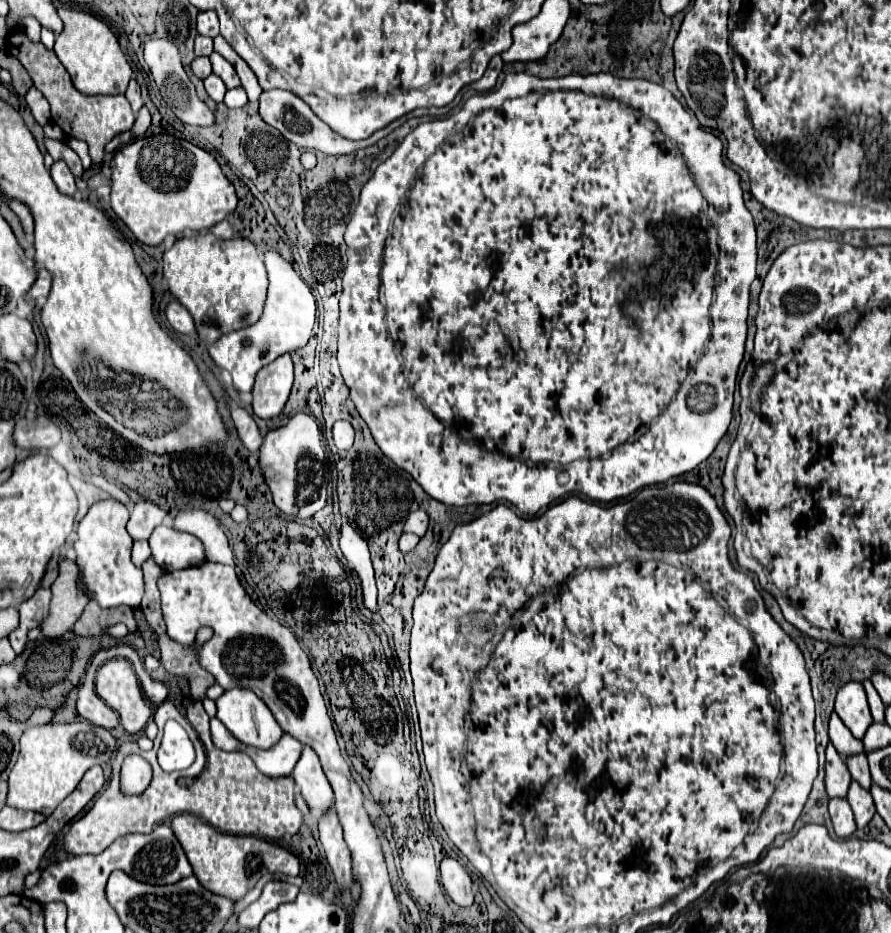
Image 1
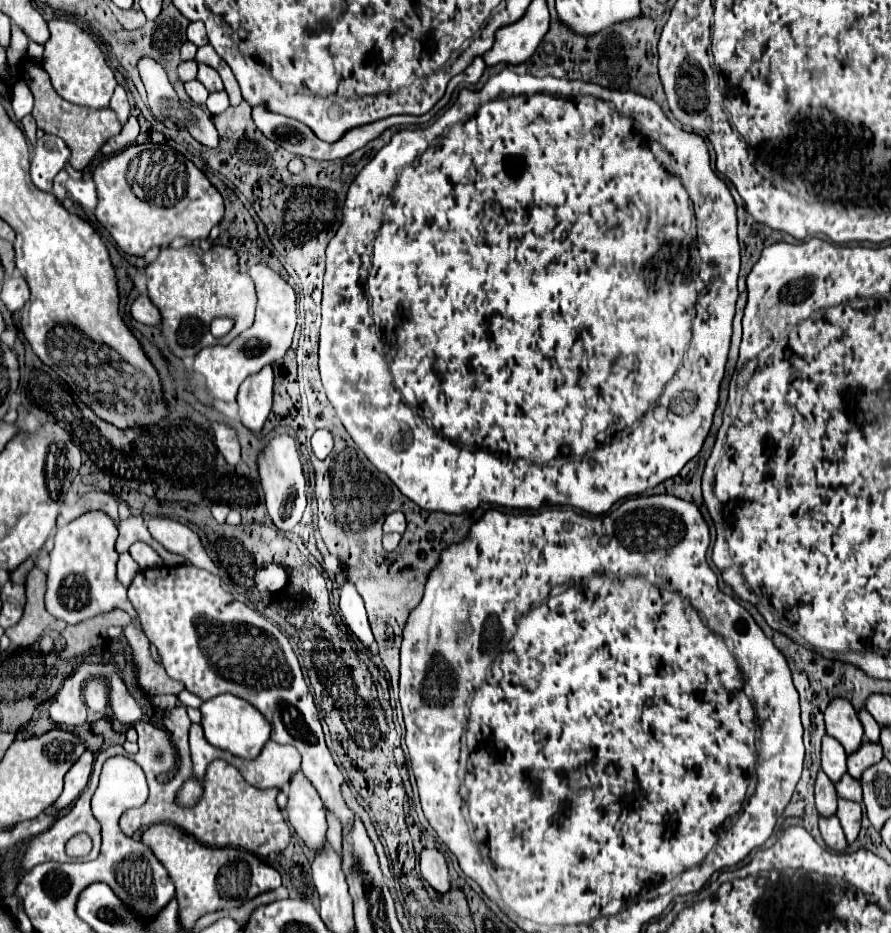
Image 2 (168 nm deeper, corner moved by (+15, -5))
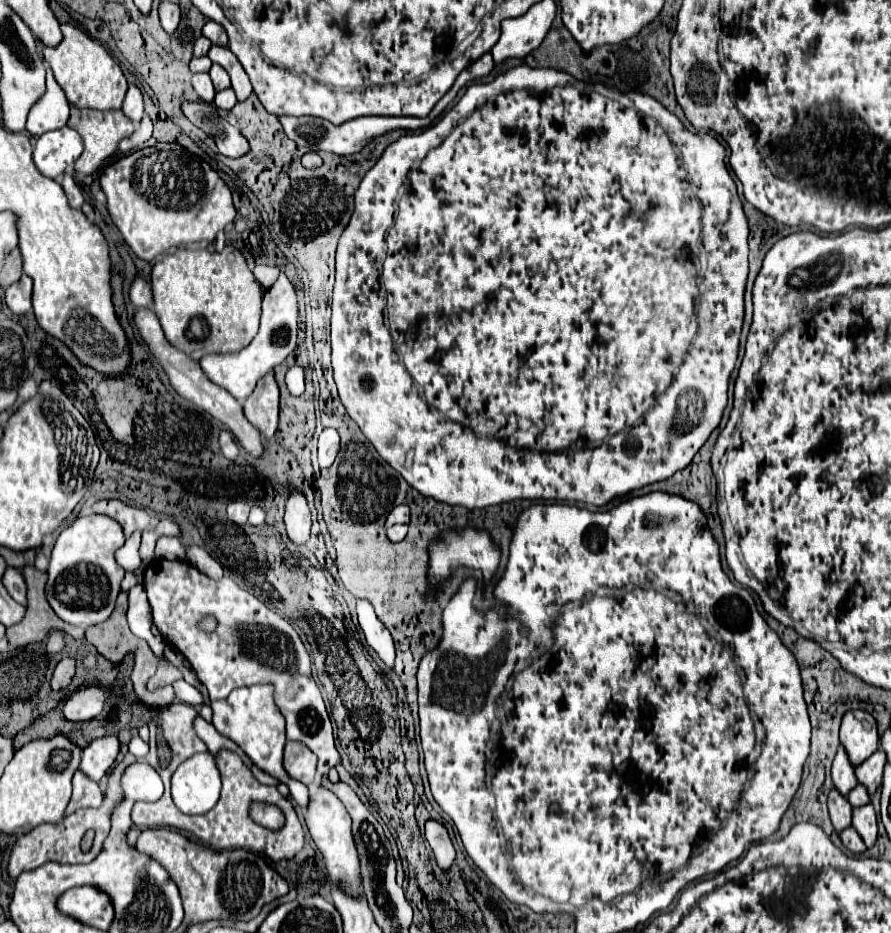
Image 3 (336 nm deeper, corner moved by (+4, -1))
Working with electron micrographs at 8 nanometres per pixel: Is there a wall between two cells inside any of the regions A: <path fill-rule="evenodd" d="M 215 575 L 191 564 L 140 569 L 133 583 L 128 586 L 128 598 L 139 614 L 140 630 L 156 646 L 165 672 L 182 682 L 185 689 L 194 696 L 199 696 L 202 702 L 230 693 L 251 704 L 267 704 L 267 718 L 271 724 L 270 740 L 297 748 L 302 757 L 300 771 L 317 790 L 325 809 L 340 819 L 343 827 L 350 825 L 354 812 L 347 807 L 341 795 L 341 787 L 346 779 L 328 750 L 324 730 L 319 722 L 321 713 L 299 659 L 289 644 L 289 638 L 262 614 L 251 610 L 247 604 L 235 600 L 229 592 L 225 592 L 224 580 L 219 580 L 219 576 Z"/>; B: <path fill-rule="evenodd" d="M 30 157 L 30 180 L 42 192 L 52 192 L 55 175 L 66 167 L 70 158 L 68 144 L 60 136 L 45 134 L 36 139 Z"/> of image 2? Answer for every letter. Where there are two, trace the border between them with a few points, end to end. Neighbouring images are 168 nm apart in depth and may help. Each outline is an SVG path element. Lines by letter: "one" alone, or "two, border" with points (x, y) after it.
A: one
B: one

